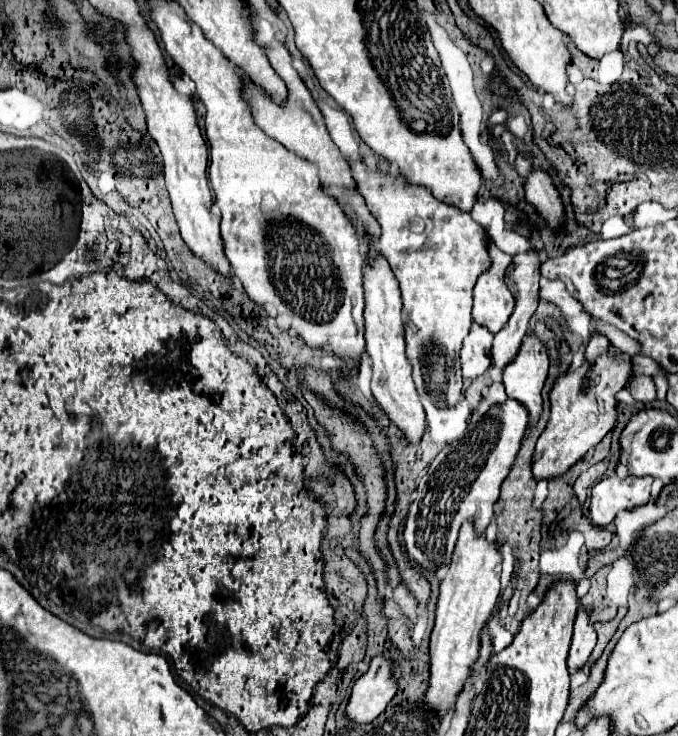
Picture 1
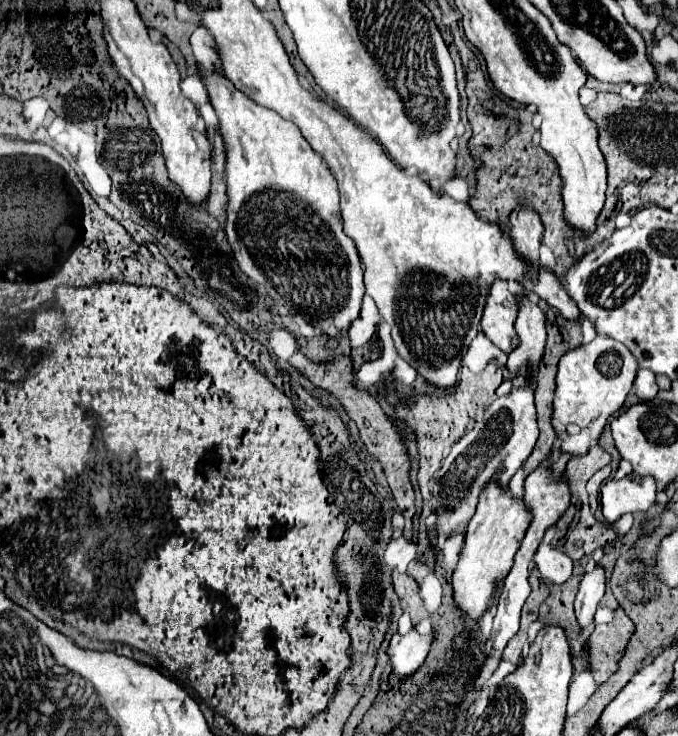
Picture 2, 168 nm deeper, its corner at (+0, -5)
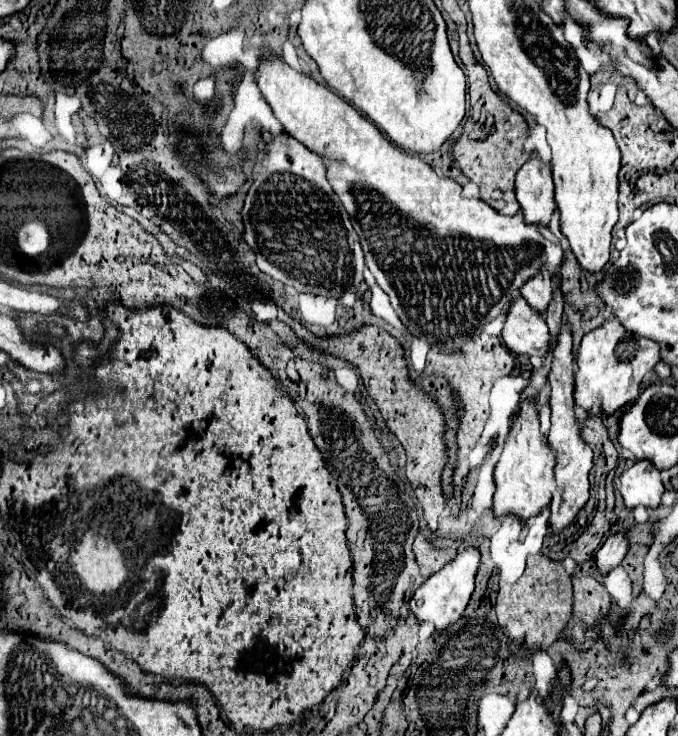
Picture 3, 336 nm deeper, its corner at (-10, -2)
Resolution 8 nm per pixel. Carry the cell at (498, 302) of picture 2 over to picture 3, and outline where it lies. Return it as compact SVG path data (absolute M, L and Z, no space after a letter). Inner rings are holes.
M522 296L512 298L502 328L502 338L510 352L518 356L544 356L550 342L550 332L536 310Z

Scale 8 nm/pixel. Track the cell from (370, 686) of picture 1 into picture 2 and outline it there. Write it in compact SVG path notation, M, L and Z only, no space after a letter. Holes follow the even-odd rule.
M410 629L406 635L394 633L388 647L394 673L410 675L412 671L416 671L424 663L432 641L434 641L434 631L430 631L428 635L420 635L416 629Z

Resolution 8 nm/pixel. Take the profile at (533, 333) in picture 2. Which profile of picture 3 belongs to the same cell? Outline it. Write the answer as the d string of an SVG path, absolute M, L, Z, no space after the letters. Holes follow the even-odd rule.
M534 276L532 280L528 280L528 284L524 284L520 288L520 294L532 306L532 310L536 310L540 314L546 314L546 308L552 300L552 278Z

